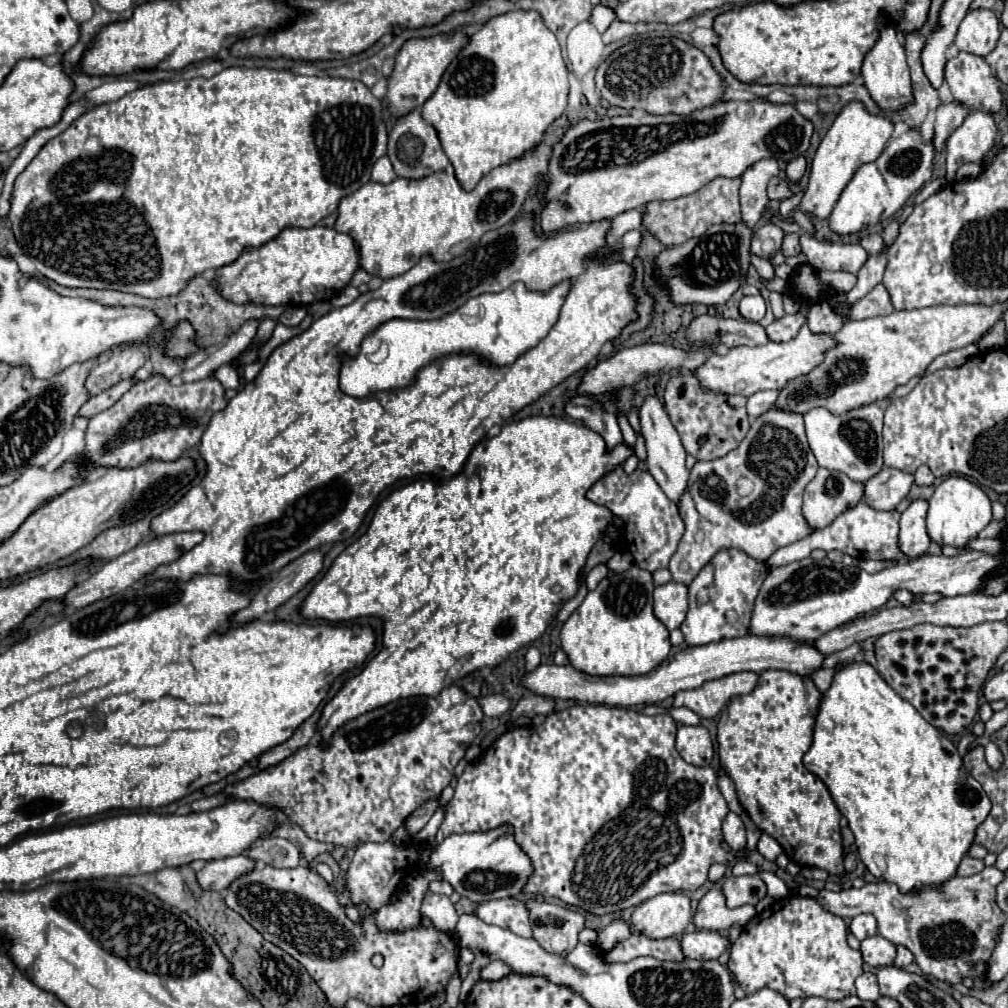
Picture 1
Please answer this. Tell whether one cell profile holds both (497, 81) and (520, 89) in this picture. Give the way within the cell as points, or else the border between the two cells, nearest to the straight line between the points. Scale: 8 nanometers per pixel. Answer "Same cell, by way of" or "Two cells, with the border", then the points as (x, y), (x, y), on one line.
Same cell, by way of (508, 89)

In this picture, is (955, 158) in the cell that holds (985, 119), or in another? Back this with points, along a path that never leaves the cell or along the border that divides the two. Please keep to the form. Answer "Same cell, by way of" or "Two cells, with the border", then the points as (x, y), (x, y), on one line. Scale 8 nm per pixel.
Same cell, by way of (963, 135), (953, 142)

